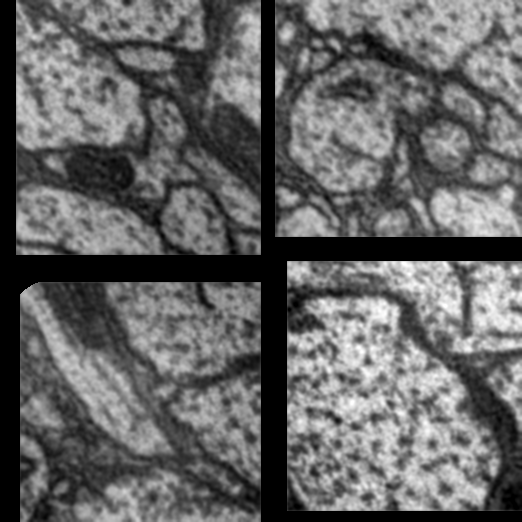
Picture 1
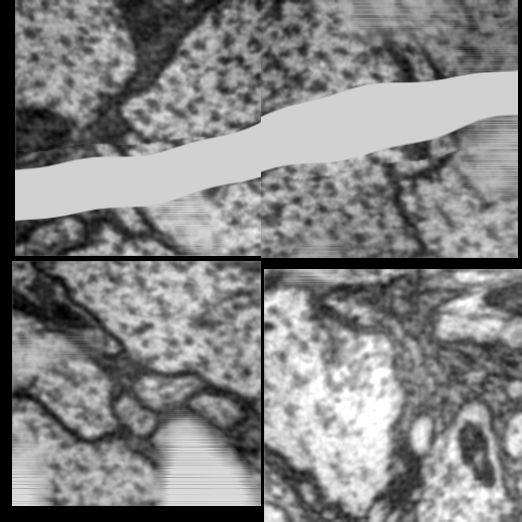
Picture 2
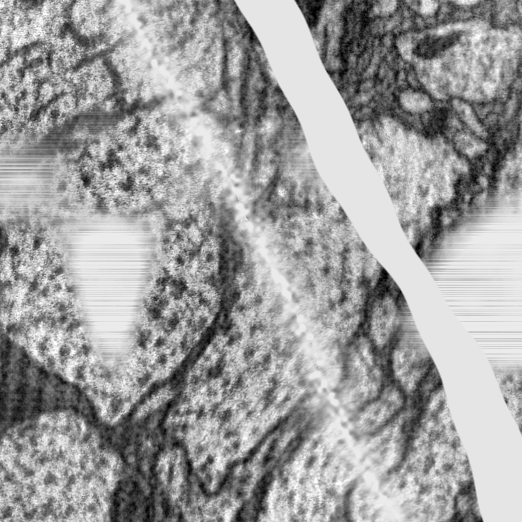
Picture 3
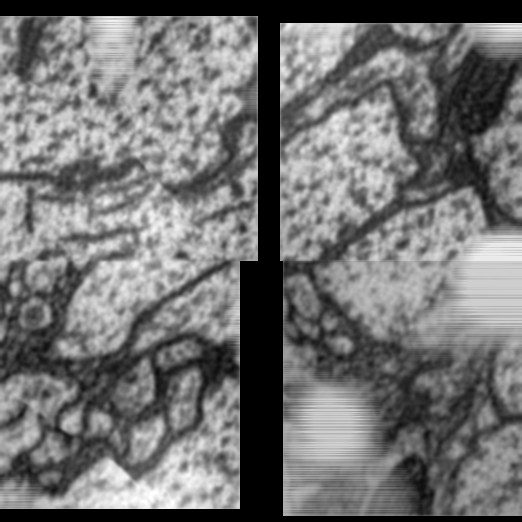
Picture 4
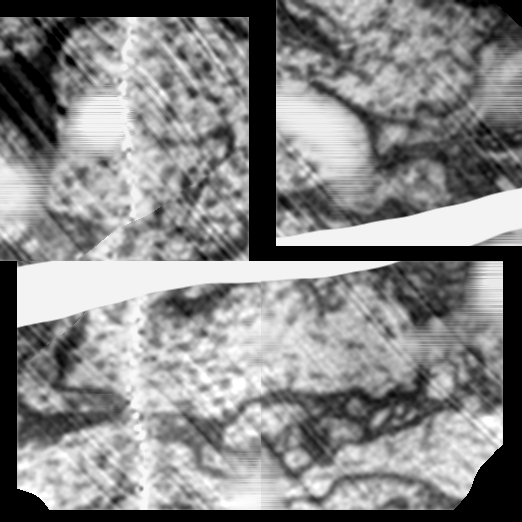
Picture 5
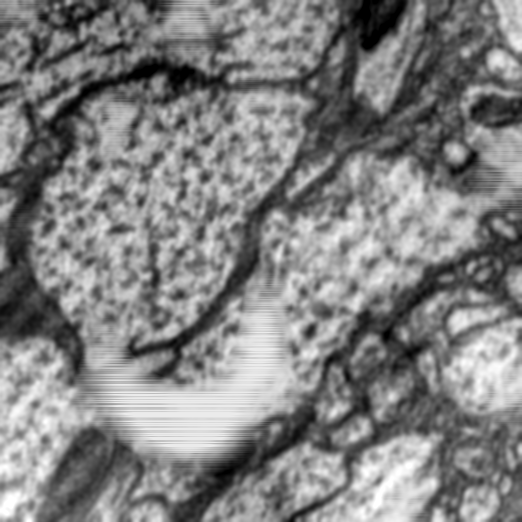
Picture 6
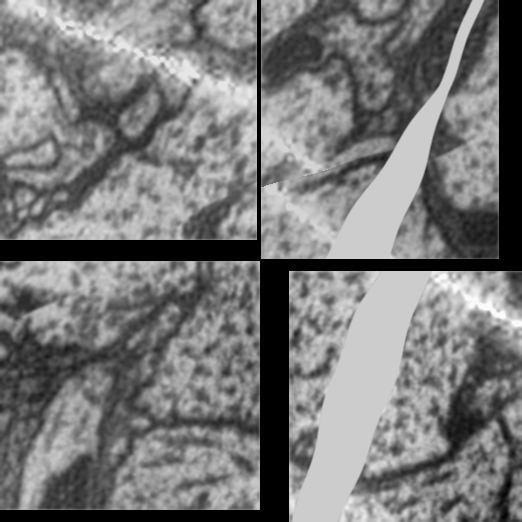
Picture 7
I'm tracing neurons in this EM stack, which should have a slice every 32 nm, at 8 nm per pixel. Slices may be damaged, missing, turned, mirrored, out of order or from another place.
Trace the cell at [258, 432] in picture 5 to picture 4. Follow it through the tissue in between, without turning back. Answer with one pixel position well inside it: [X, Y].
[184, 388]

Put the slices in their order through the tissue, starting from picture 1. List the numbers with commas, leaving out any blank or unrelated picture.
1, 7, 6, 2, 3, 4, 5

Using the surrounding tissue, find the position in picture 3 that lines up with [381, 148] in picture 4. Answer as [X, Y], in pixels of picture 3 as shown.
[198, 433]

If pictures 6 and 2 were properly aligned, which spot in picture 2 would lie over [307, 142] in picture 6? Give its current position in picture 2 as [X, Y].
[378, 291]

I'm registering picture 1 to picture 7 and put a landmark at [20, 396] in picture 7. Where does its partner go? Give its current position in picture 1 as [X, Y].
[73, 438]

